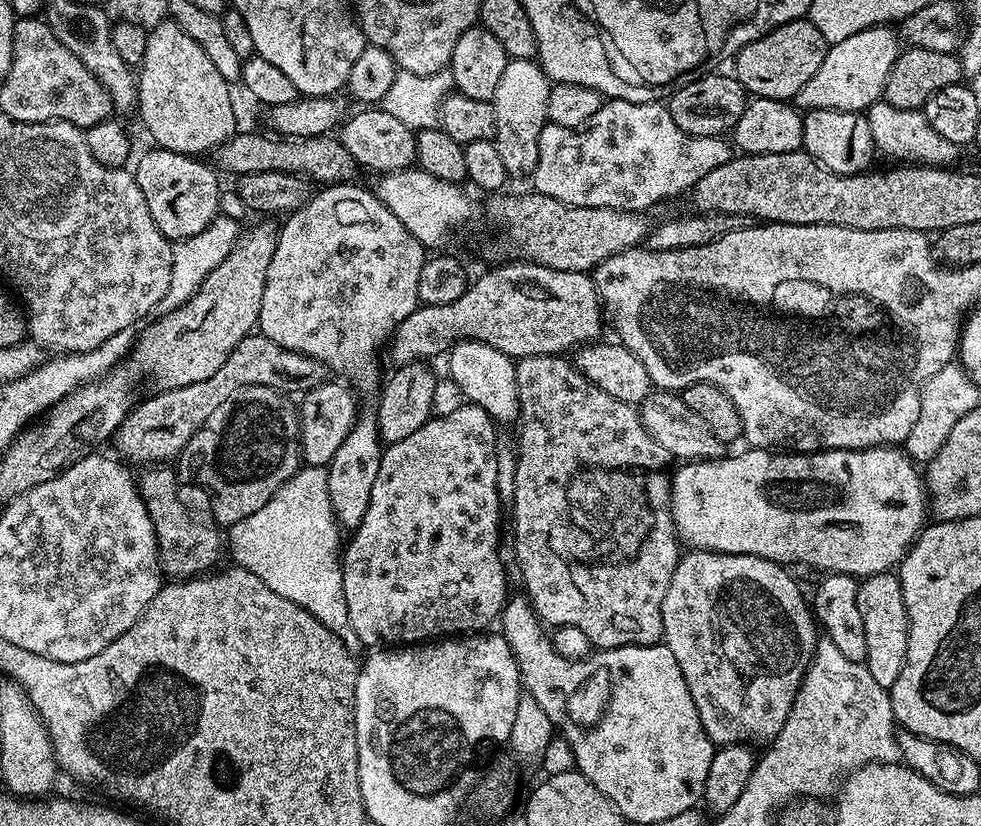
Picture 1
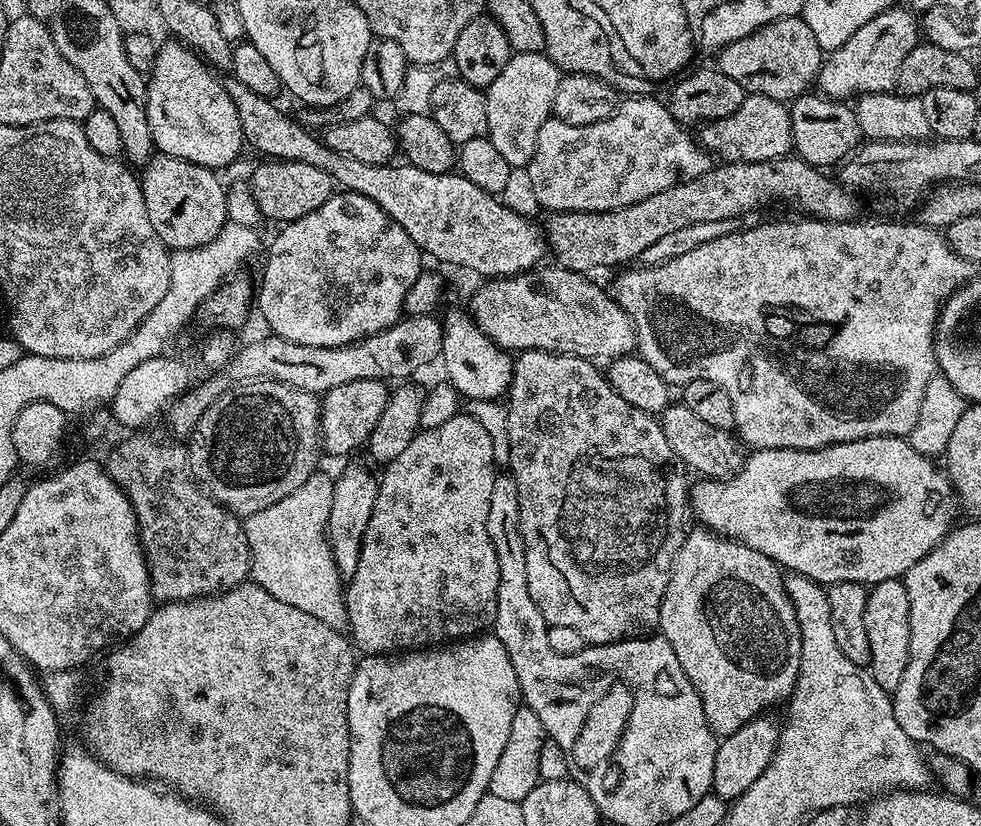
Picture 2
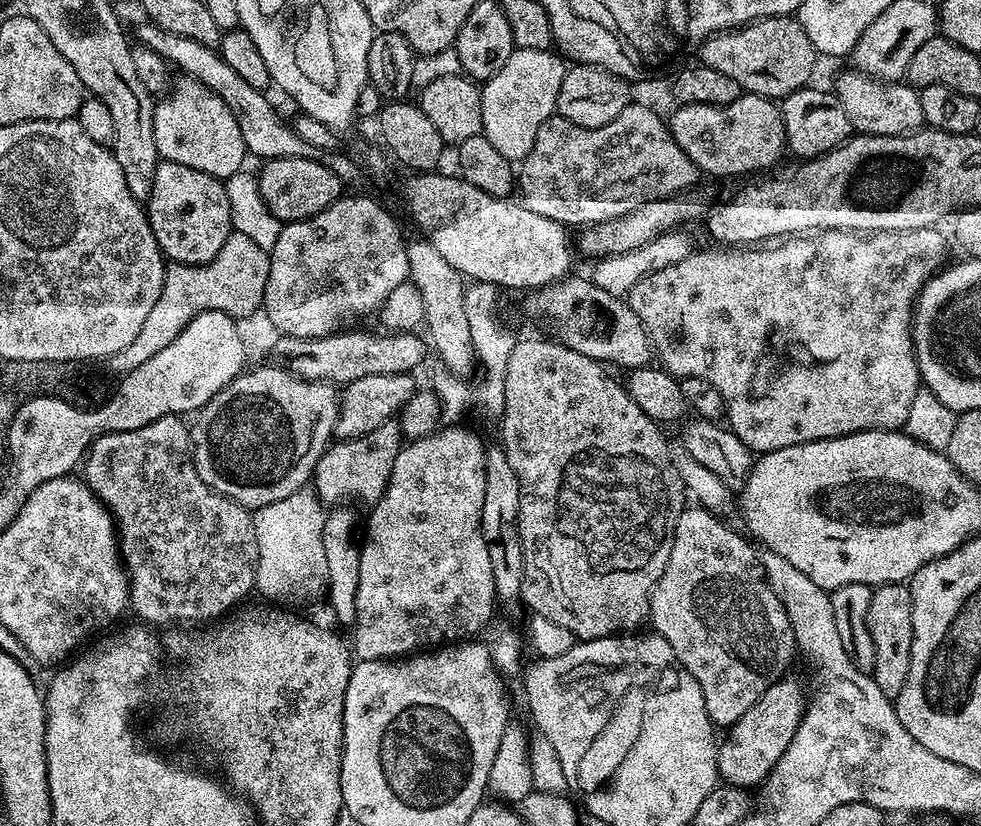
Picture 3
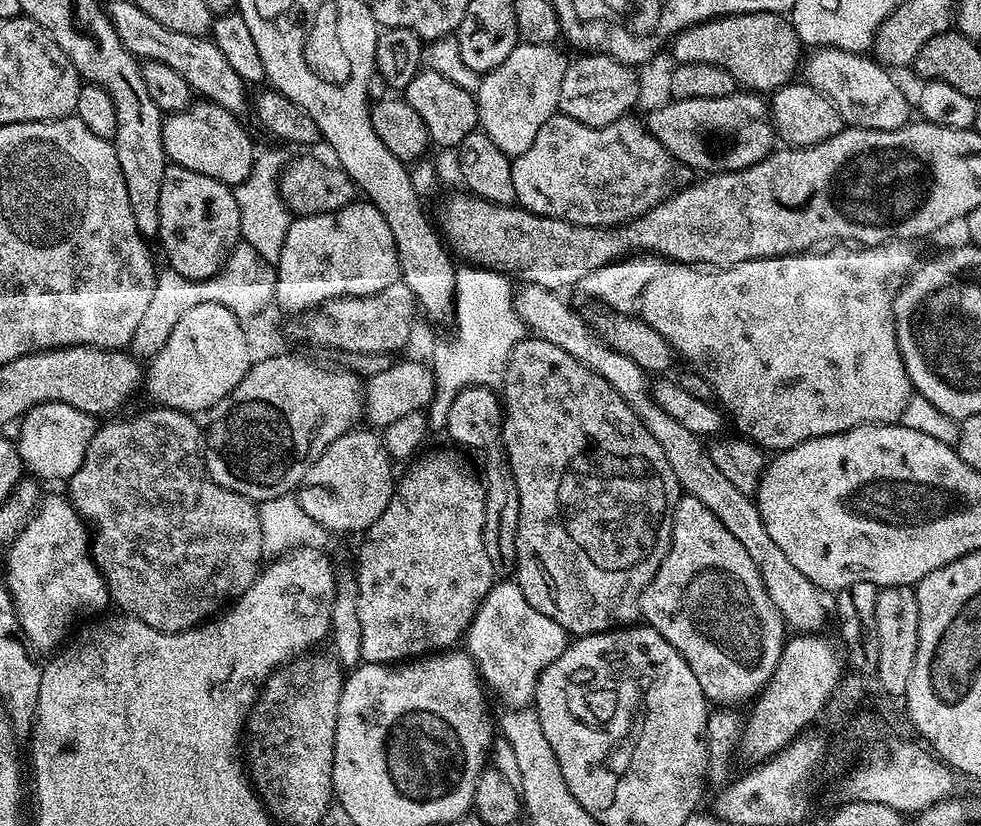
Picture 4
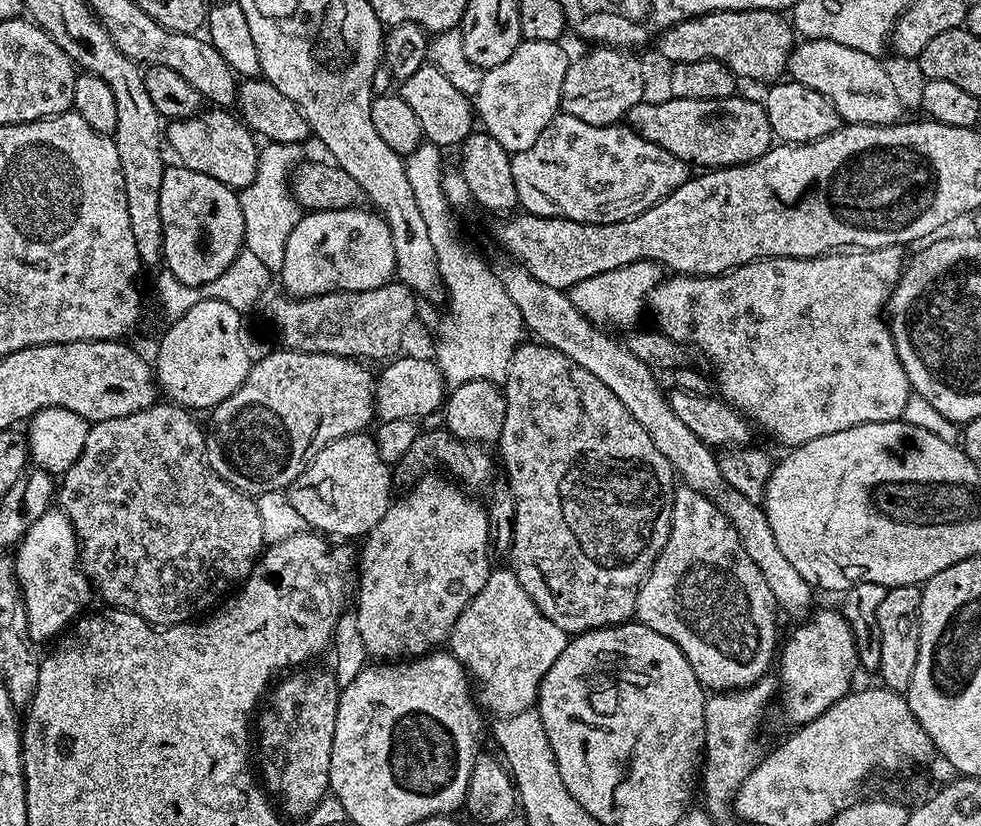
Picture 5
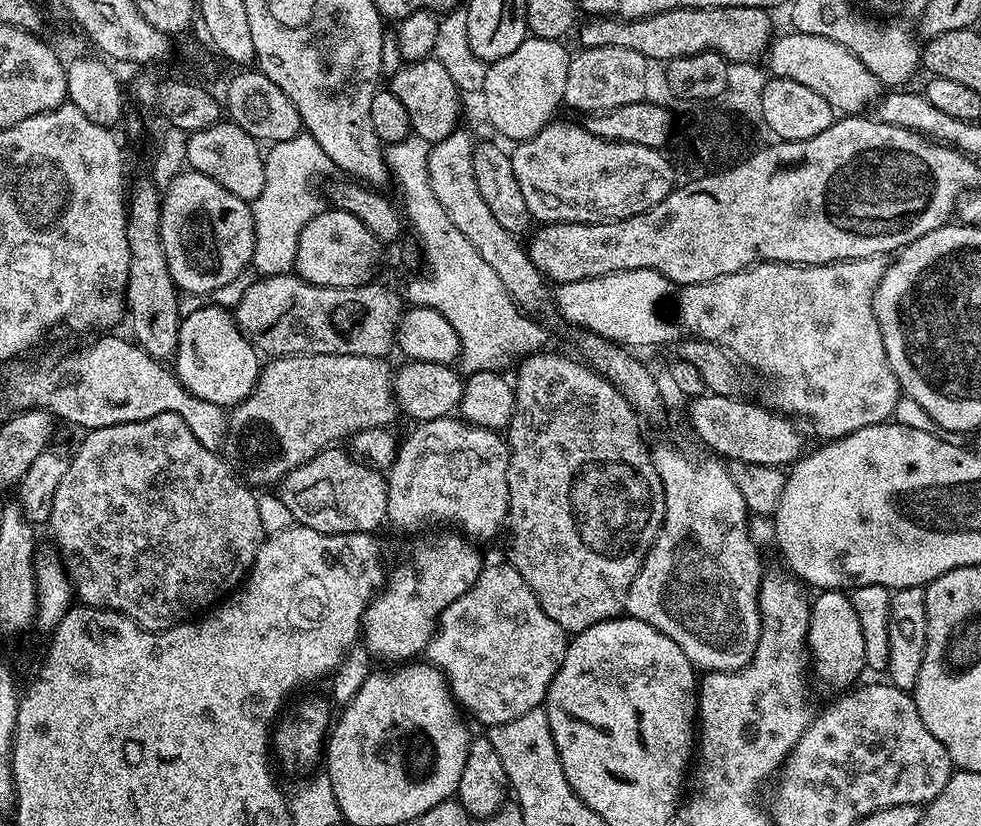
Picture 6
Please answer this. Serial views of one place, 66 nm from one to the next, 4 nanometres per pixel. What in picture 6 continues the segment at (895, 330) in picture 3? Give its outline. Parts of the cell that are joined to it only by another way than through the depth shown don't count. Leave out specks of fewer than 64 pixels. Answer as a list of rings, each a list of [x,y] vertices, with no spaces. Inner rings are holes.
[[[867,256],[857,260],[835,260],[833,264],[774,264],[765,262],[744,268],[741,272],[726,274],[717,280],[702,282],[701,284],[686,284],[679,289],[680,297],[676,304],[680,307],[678,320],[685,329],[693,328],[695,335],[702,340],[709,340],[721,344],[724,349],[732,353],[736,359],[752,369],[753,373],[765,376],[772,383],[771,407],[775,411],[789,417],[801,416],[804,420],[813,420],[812,428],[818,435],[824,436],[825,441],[840,440],[849,436],[854,430],[862,430],[866,426],[883,424],[893,419],[896,404],[902,395],[900,383],[886,358],[886,346],[882,342],[882,330],[878,326],[876,311],[872,299],[876,297],[876,288],[880,285],[881,278],[889,266],[889,261],[884,256]]]

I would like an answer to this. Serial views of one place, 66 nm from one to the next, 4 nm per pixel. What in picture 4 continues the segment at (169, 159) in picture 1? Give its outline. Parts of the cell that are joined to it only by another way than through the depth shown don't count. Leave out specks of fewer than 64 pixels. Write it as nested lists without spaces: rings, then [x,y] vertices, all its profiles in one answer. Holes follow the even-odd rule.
[[[169,163],[162,178],[162,195],[158,198],[158,222],[160,223],[158,243],[164,247],[164,256],[168,259],[165,260],[167,267],[182,274],[182,278],[209,280],[223,268],[228,253],[241,243],[235,191],[214,178],[206,178],[206,174],[194,174],[194,170],[186,170],[177,164]]]

